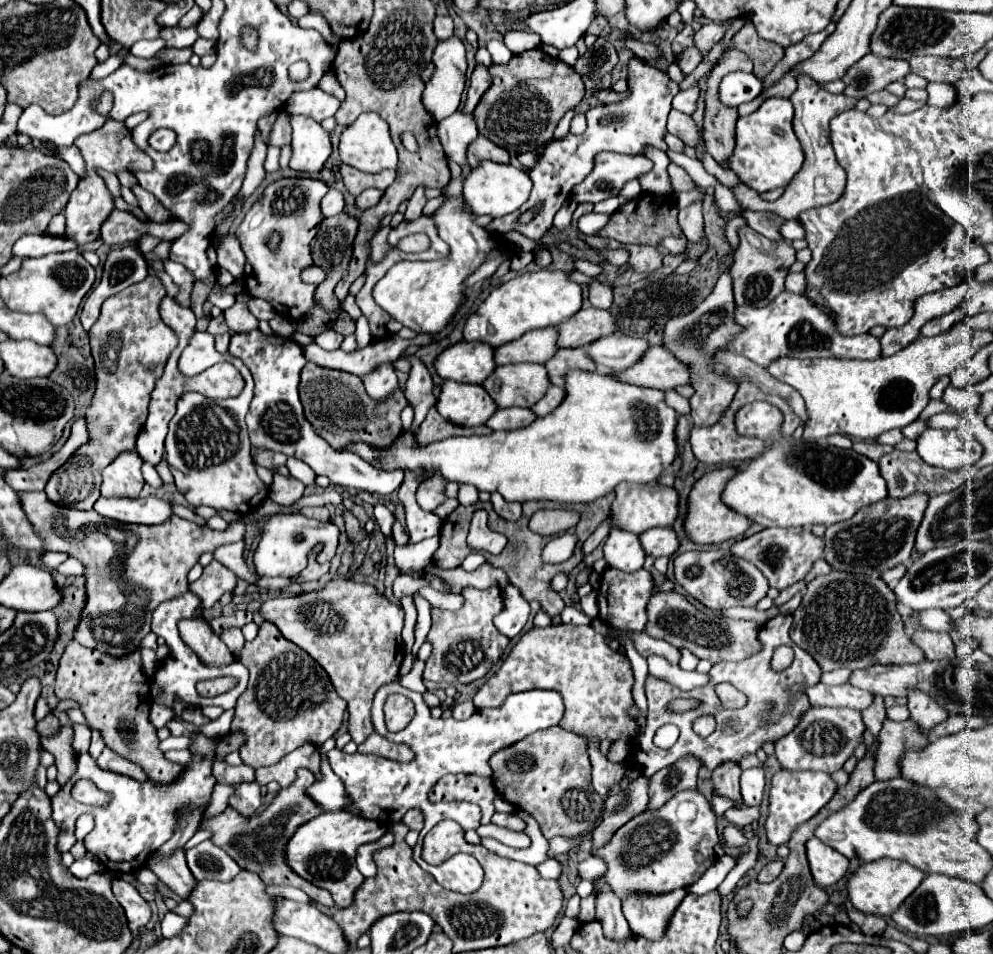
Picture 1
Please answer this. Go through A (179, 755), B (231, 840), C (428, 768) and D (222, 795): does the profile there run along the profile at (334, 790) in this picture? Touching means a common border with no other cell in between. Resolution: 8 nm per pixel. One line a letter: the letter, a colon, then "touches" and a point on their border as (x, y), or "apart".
A: apart
B: touches (312, 798)
C: touches (341, 780)
D: apart

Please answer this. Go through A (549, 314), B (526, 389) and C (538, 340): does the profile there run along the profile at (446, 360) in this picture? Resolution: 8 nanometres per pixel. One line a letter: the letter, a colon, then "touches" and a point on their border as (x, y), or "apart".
A: touches (479, 341)
B: touches (489, 375)
C: touches (494, 357)

